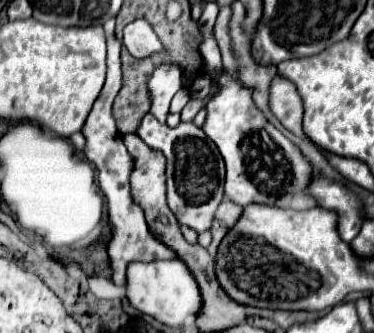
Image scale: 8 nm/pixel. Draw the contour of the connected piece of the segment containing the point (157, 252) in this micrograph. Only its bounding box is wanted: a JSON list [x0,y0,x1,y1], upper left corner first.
[82,37,178,285]

